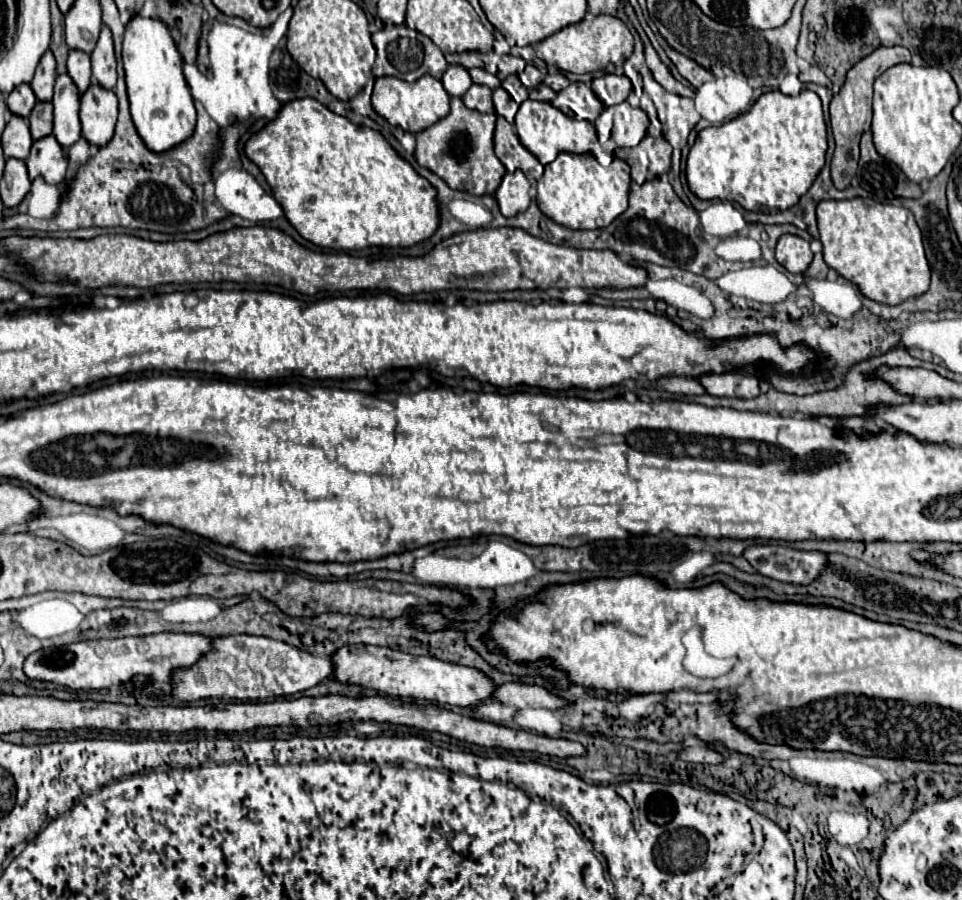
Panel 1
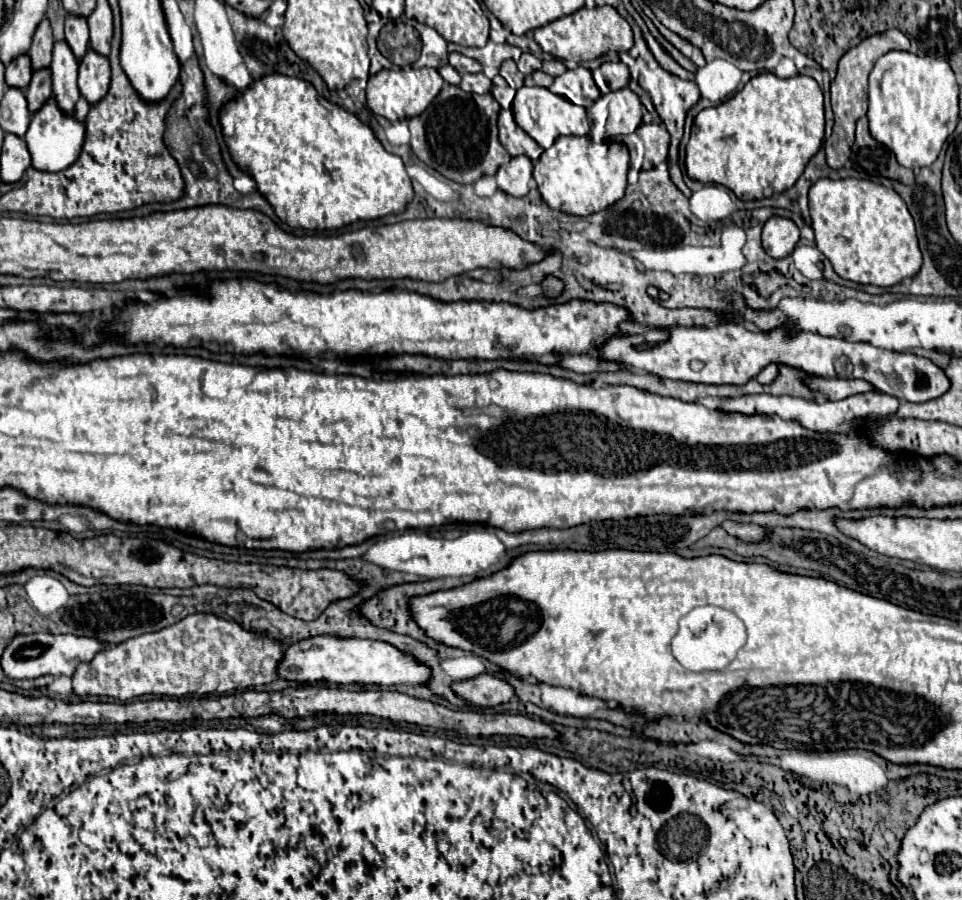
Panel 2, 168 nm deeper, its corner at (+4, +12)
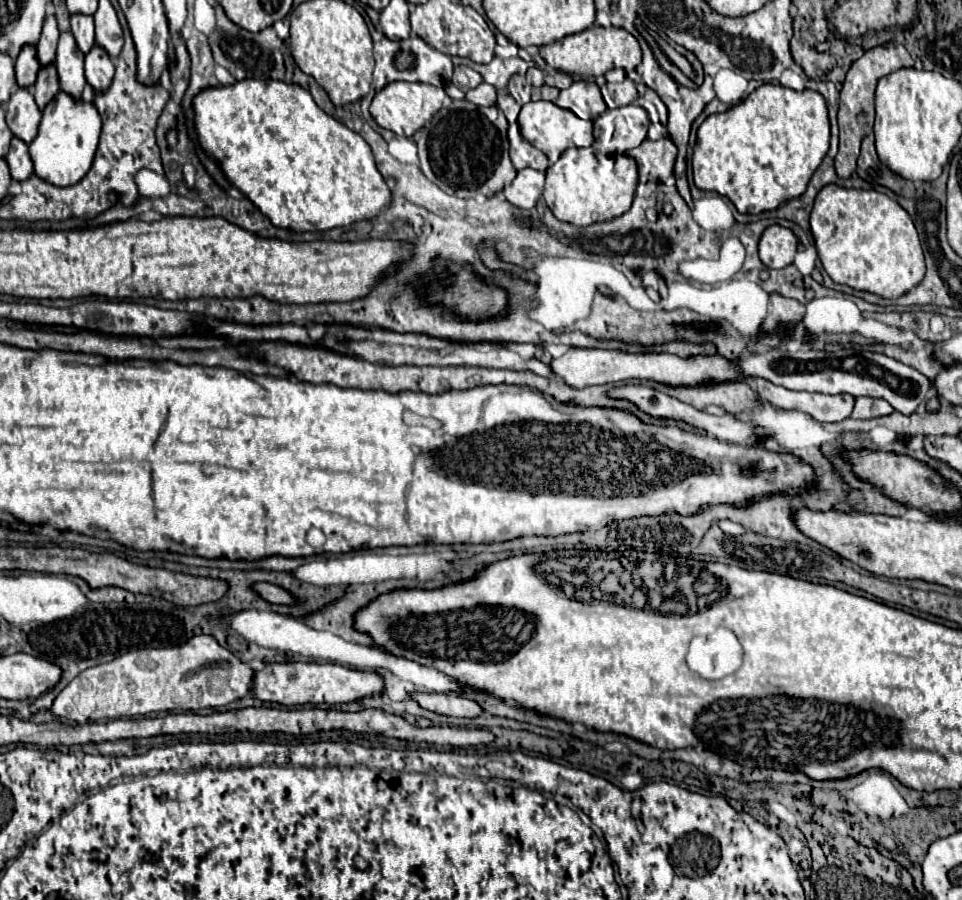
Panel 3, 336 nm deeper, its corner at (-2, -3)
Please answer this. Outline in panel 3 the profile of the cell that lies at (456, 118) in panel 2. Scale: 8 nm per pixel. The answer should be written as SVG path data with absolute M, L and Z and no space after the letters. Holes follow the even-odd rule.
M467 99L451 101L447 107L439 109L421 131L415 133L415 143L419 147L423 175L441 191L461 199L477 195L493 197L517 175L509 159L507 119L495 105L479 109Z

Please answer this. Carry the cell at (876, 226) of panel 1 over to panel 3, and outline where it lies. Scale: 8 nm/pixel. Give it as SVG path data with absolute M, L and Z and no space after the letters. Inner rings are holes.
M827 185L815 197L811 231L823 269L841 285L897 299L923 281L925 259L909 213L885 193Z

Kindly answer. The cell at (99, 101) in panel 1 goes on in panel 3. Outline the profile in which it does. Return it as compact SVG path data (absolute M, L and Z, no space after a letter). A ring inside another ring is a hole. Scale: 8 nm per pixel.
M95 45L85 55L85 79L87 79L87 83L95 89L95 93L107 91L111 87L113 73L115 73L115 65L113 65L111 57L107 55L107 51L103 51L101 47Z

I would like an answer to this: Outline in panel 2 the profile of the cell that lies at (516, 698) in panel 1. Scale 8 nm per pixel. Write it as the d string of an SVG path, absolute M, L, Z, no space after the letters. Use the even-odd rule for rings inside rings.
M481 674L481 676L471 678L471 680L453 682L451 690L461 700L471 702L471 704L481 706L481 708L491 708L491 706L509 702L515 696L513 688L505 680L491 676L491 674Z

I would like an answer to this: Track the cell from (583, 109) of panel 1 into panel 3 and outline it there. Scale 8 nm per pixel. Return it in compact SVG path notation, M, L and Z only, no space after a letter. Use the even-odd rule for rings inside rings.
M577 81L577 83L573 83L569 89L561 91L555 105L573 111L581 119L591 119L591 121L607 109L595 81Z

